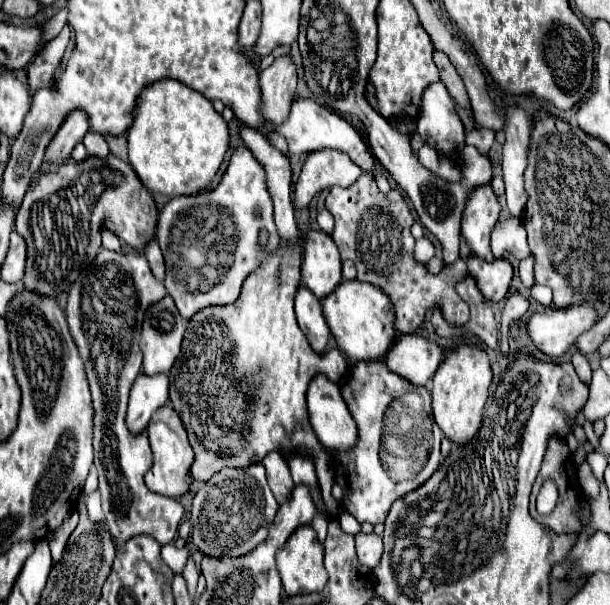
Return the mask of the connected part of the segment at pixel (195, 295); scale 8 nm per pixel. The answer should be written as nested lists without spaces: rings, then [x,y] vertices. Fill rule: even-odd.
[[[238,147],[232,153],[230,165],[226,173],[222,175],[222,181],[216,189],[204,195],[204,201],[208,203],[196,203],[192,197],[174,197],[170,199],[158,213],[158,243],[164,253],[166,263],[166,277],[164,285],[170,293],[170,297],[176,303],[178,313],[184,319],[190,319],[198,311],[212,307],[212,305],[230,305],[238,299],[242,283],[250,271],[262,261],[262,255],[274,251],[278,245],[278,231],[274,223],[274,207],[270,193],[266,189],[266,173],[262,171],[262,165],[254,159],[254,155],[248,151],[248,147]],[[254,207],[262,209],[260,217],[254,217]],[[260,229],[268,231],[268,243],[260,247]]]

